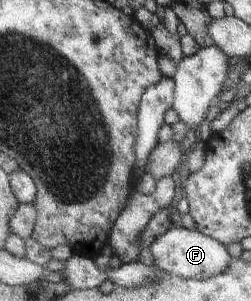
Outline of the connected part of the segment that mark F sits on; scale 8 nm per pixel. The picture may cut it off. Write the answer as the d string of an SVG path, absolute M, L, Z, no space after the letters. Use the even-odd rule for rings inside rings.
M172 227L165 234L156 238L149 249L159 268L185 278L204 280L204 278L222 274L230 268L230 262L232 262L232 254L222 242L197 230L187 230L183 227Z

